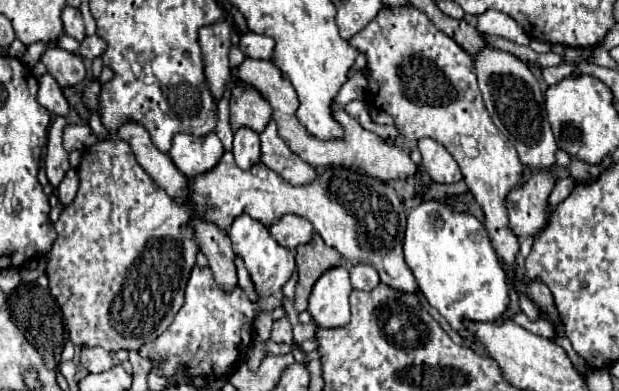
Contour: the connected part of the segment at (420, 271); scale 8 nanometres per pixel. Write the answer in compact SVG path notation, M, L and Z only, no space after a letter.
M436 200L422 202L408 214L404 258L412 270L428 304L464 338L474 340L464 330L462 320L492 322L506 310L510 298L506 274L498 264L488 232L472 214L454 214L448 206Z

